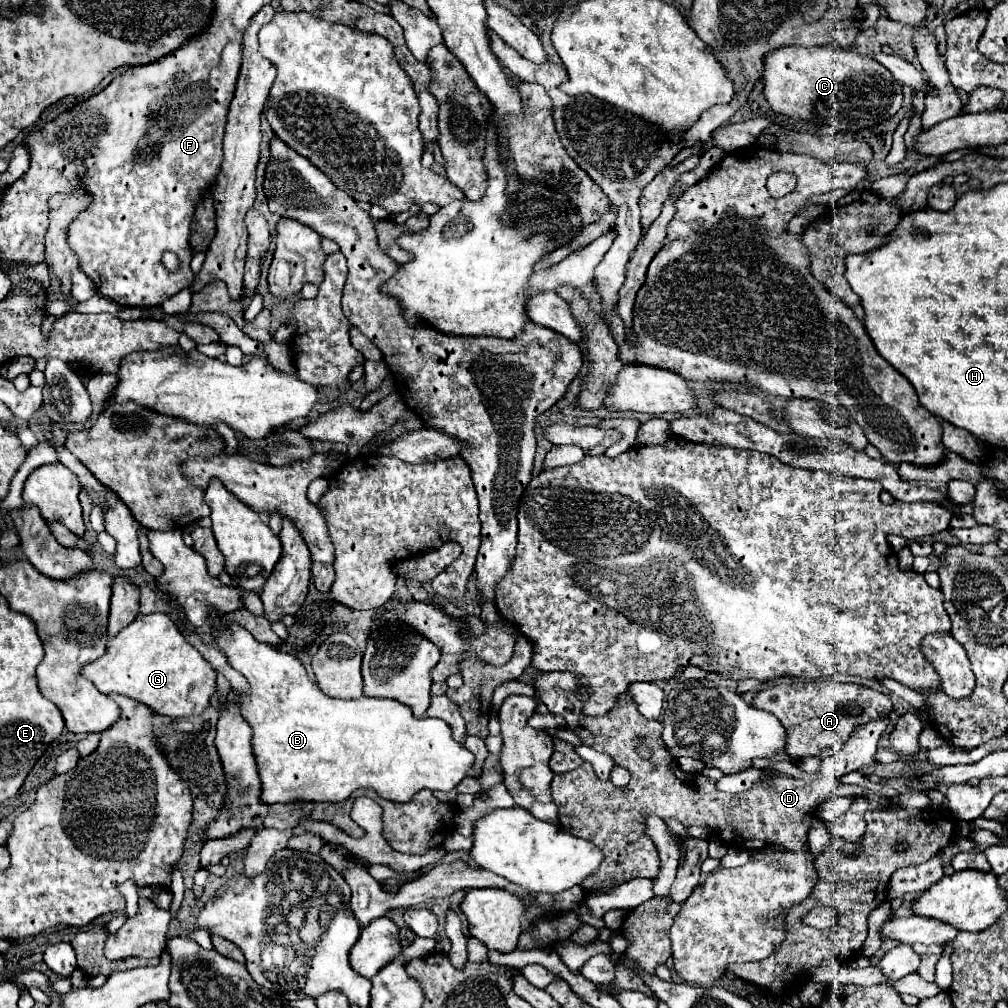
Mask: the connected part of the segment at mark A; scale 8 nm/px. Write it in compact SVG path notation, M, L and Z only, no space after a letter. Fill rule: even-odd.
M817 680L769 686L753 698L753 706L777 716L777 720L783 724L787 732L785 750L791 756L809 758L817 756L821 750L845 742L855 726L865 724L879 716L887 716L891 712L893 702L887 694L861 684Z

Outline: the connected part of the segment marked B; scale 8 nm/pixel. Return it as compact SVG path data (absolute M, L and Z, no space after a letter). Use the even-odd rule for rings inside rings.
M215 616L217 642L225 652L229 664L239 670L251 684L251 694L239 698L241 714L253 728L253 752L259 764L261 776L261 800L265 804L293 802L293 800L321 800L343 802L351 792L359 788L373 788L381 798L395 802L409 802L413 794L423 788L429 790L453 790L475 764L475 756L459 742L453 740L451 728L439 718L415 718L407 704L391 698L339 700L325 696L321 688L309 680L307 670L299 658L287 652L279 652L269 644L257 642L239 624L225 624Z

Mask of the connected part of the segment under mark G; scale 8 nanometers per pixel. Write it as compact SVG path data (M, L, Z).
M163 612L139 614L135 622L117 634L117 638L109 640L103 658L83 668L83 676L103 694L125 694L169 718L191 718L201 714L215 694L215 670L185 640L169 614Z

